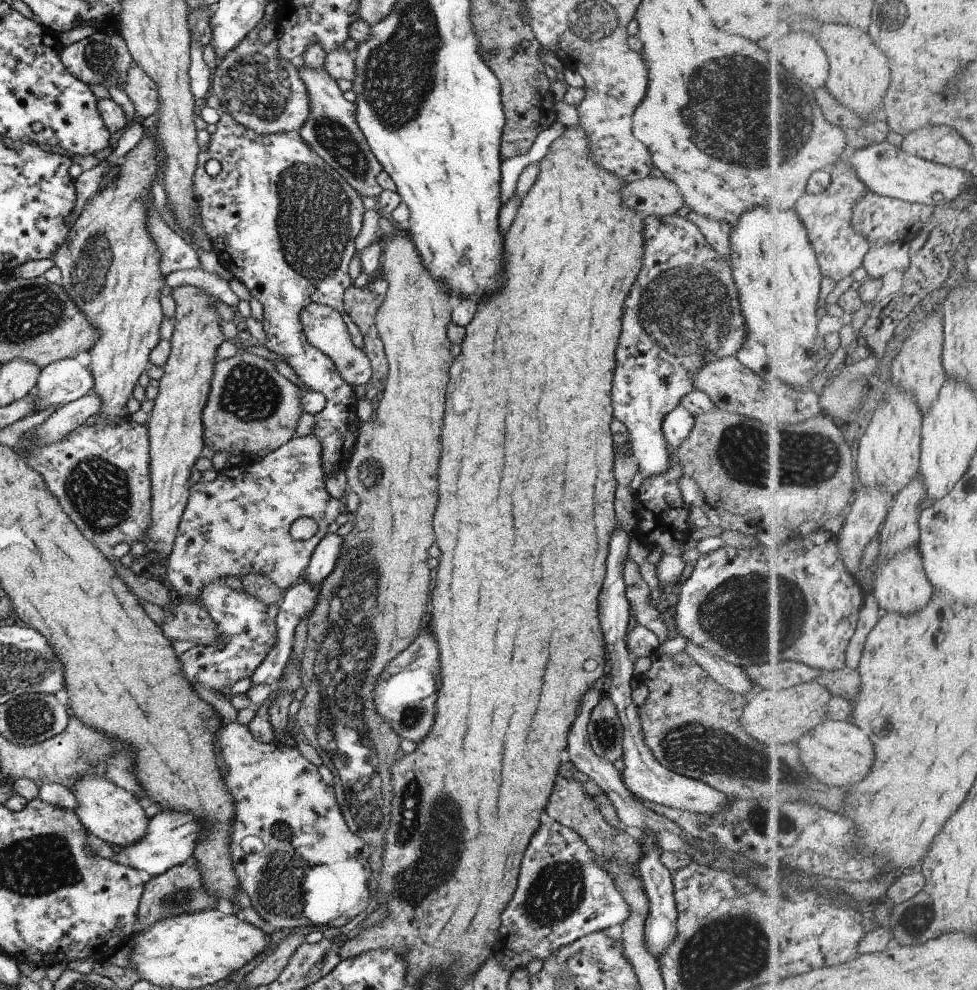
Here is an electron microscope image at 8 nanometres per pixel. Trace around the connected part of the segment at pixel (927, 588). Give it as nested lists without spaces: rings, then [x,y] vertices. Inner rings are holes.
[[[919,544],[907,547],[890,560],[881,562],[884,563],[876,570],[873,592],[884,612],[895,611],[908,615],[929,604],[936,588],[933,588],[934,584],[926,573]]]

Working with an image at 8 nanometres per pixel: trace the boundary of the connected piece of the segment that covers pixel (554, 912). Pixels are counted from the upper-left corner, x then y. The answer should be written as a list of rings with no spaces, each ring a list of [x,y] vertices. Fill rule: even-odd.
[[[557,821],[539,825],[531,835],[525,852],[522,854],[515,890],[509,904],[501,912],[501,922],[497,932],[497,942],[492,954],[502,967],[513,972],[527,966],[531,958],[542,962],[556,948],[565,946],[590,932],[621,924],[628,915],[627,903],[614,887],[612,878],[595,861],[588,844],[574,830]]]

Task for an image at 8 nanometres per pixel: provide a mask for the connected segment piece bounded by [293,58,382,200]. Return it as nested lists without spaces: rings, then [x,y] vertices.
[[[300,58],[294,62],[298,75],[308,92],[309,114],[307,120],[298,130],[299,136],[311,147],[311,150],[324,160],[337,174],[341,176],[354,191],[361,196],[370,196],[375,200],[381,192],[376,176],[382,171],[382,166],[375,160],[367,146],[365,137],[361,134],[355,120],[356,104],[343,98],[342,92],[335,81],[321,69],[305,67]]]

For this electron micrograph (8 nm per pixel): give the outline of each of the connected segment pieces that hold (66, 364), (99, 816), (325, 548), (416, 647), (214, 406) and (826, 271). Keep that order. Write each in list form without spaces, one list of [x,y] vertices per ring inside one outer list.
[[[75,359],[54,360],[44,366],[34,384],[36,404],[33,413],[51,405],[64,405],[91,392],[94,385],[92,374]]]
[[[84,775],[76,781],[72,793],[76,798],[74,815],[80,820],[87,834],[106,842],[111,846],[124,847],[136,844],[145,834],[148,818],[144,806],[130,792],[105,780],[103,777]]]
[[[327,533],[317,543],[305,569],[304,580],[319,587],[320,582],[333,570],[341,550],[343,537]]]
[[[427,624],[418,635],[404,648],[378,676],[372,690],[373,705],[381,718],[397,736],[411,742],[419,742],[427,736],[433,716],[435,703],[440,689],[440,662],[436,640]]]
[[[240,347],[233,356],[217,359],[214,364],[208,397],[201,413],[204,445],[215,452],[226,450],[245,458],[253,455],[263,458],[294,436],[297,420],[301,416],[299,399],[302,394],[297,386],[277,372],[271,361]]]
[[[842,159],[832,169],[832,185],[821,194],[805,192],[796,202],[795,209],[808,228],[809,238],[817,250],[818,260],[824,276],[834,281],[843,280],[853,274],[859,266],[864,266],[870,242],[852,228],[854,204],[864,195],[868,186],[861,180],[858,172]]]

